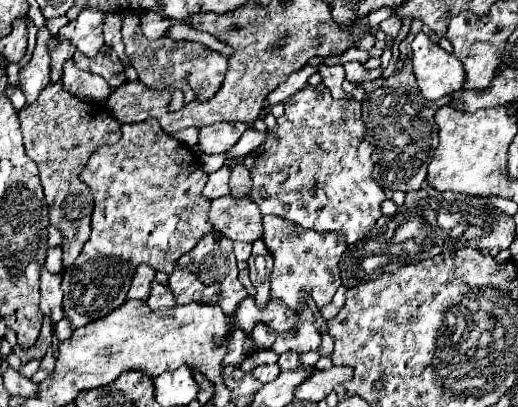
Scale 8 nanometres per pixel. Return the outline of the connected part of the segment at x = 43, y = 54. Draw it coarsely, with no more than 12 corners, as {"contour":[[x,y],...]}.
{"contour":[[43,25],[31,61],[19,73],[27,103],[49,83],[51,33]]}

